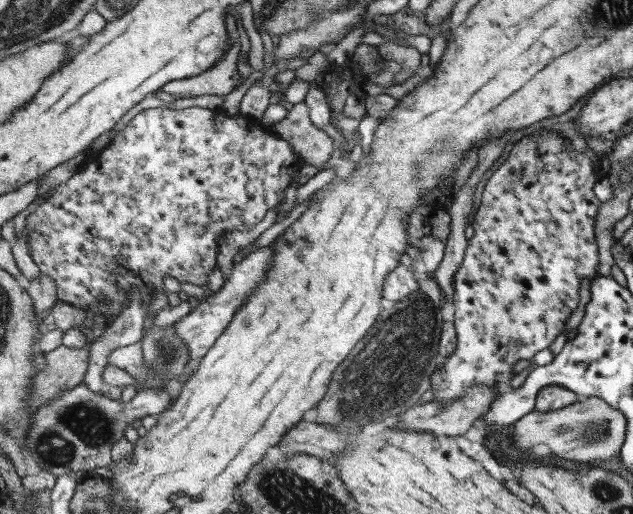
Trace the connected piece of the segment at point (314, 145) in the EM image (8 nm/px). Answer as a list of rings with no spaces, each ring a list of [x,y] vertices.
[[[304,102],[294,105],[281,122],[274,125],[264,123],[264,126],[280,138],[290,141],[305,161],[319,165],[320,171],[321,165],[335,159],[337,150],[334,147],[334,139],[310,121],[310,109]]]

